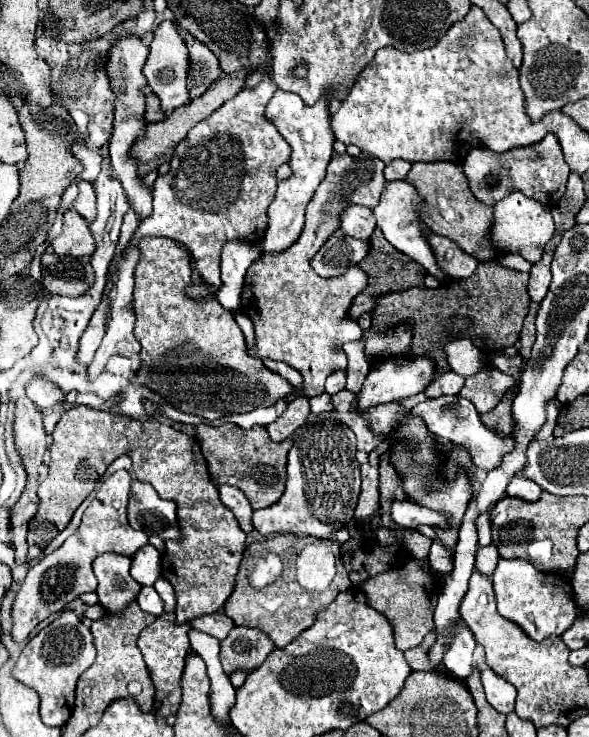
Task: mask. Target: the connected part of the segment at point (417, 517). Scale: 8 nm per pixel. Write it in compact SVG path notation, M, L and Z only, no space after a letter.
M396 501L392 505L392 521L404 529L416 529L418 525L448 529L448 523L450 523L444 513L422 507L412 501Z

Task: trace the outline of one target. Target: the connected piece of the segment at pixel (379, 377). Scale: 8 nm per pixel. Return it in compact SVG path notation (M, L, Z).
M392 357L386 361L376 361L376 365L372 365L370 375L364 381L362 391L352 401L352 411L362 413L380 403L392 403L392 401L402 401L406 397L412 397L412 395L424 391L428 387L428 383L432 381L432 377L434 377L434 363L424 357L418 357L418 359Z

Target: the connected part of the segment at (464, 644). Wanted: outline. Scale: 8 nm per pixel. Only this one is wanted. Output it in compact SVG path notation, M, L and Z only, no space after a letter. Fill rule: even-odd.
M462 623L456 625L452 629L452 647L444 653L444 667L448 669L448 673L458 679L458 681L466 681L470 677L470 673L474 671L474 649L476 649L476 641L474 635L470 633L468 627L464 627Z

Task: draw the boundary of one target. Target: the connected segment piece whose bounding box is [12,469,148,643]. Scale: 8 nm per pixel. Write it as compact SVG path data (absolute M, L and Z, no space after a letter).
M116 471L110 475L100 491L96 493L90 507L84 511L82 523L74 535L70 535L64 545L50 555L42 557L34 567L30 567L24 585L16 593L12 605L12 639L16 643L28 639L30 631L42 623L46 617L64 611L66 603L74 601L78 595L96 591L96 577L92 571L92 561L102 553L122 553L132 557L140 547L148 543L148 535L144 531L134 531L126 519L126 505L130 493L132 477L128 471Z

